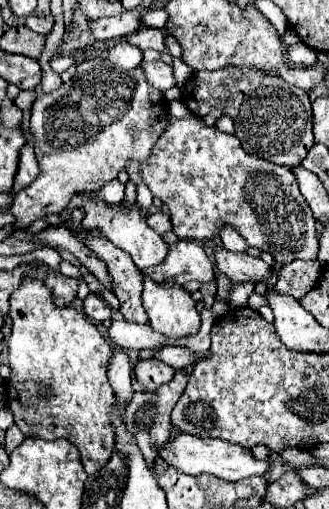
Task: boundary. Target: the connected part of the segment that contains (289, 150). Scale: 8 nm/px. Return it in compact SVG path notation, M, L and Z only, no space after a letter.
M227 66L227 68L219 68L219 70L201 70L201 72L193 72L191 78L187 80L187 84L181 90L181 102L189 108L191 114L195 116L207 116L209 110L213 106L225 108L227 114L233 118L235 122L235 136L241 140L241 146L253 154L259 156L263 160L271 160L275 164L281 166L289 166L295 168L301 164L301 160L307 156L311 144L313 142L313 114L311 114L311 100L307 96L307 92L287 84L281 78L275 76L267 76L255 68L239 68L239 66Z

